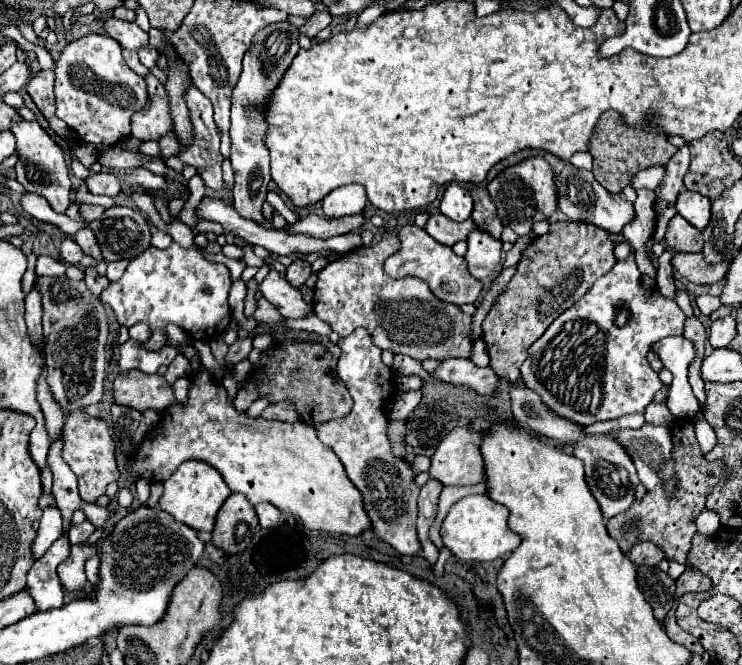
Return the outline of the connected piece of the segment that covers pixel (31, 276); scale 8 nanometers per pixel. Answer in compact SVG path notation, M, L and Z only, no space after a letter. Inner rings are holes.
M30 254L27 257L27 269L22 278L22 290L27 295L29 291L34 286L37 275L35 273L35 263L37 261L37 256L34 254Z

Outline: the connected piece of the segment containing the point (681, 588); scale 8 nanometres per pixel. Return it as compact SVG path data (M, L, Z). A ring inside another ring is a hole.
M687 565L685 573L677 579L677 597L681 597L683 593L691 593L691 591L709 591L711 589L711 579L707 579L699 569Z

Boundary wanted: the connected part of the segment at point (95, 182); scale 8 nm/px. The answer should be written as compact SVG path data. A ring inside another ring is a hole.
M103 171L103 173L97 173L97 175L89 175L89 179L85 181L89 193L93 195L119 195L121 191L121 185L119 185L119 177L115 173L109 173L109 171Z

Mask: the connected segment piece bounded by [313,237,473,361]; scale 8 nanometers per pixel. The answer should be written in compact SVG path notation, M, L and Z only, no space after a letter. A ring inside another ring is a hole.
M387 237L377 245L359 247L329 263L317 273L319 279L313 289L313 311L341 337L351 335L357 327L365 327L377 347L409 355L417 361L471 357L471 315L465 315L457 305L445 303L435 295L431 297L431 289L425 281L415 277L391 279L383 271L385 259L397 253L399 247L397 237ZM461 325L469 325L469 339L461 333Z

